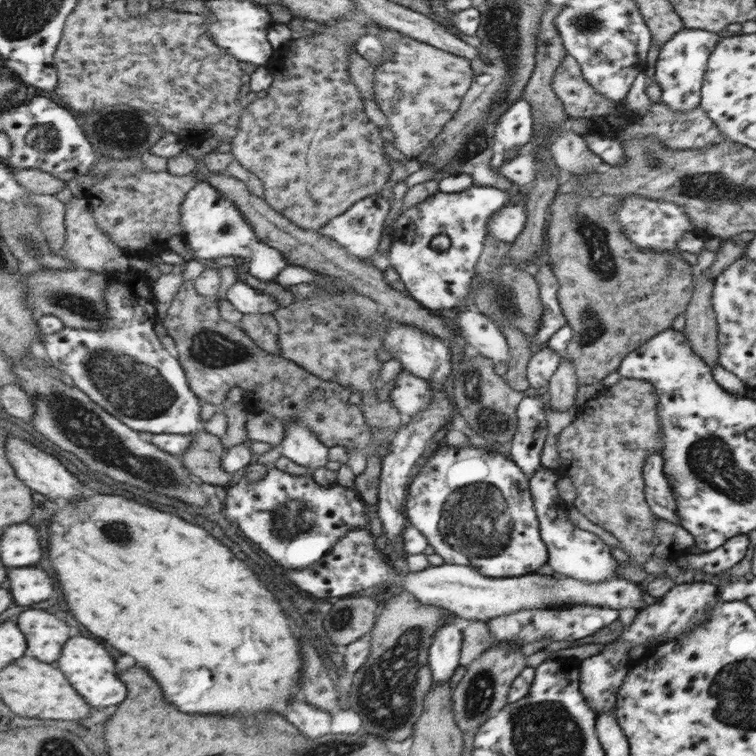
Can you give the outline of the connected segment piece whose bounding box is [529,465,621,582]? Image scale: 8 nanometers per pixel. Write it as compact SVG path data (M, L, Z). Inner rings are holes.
M542 465L529 478L533 498L536 500L541 538L545 541L549 551L548 565L560 577L566 576L576 580L598 582L606 581L612 577L620 577L618 569L621 568L621 565L612 556L610 547L596 534L582 530L568 520L567 506L564 506L562 498L558 496L556 480L558 480L558 476L552 472L552 469L548 470Z

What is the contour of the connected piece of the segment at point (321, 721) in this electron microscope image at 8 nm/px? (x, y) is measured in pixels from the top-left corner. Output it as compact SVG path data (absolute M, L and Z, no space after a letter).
M294 700L290 704L290 722L294 722L294 726L302 734L306 734L308 738L320 738L330 734L330 726L332 726L332 717L329 712L316 708L312 704L298 702Z

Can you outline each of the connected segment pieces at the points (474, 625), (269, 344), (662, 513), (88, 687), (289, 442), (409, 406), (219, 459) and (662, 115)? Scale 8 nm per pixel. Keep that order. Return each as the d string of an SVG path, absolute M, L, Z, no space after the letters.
M484 621L463 623L464 646L461 649L460 666L466 667L472 660L478 659L482 652L489 650L496 643L494 635Z
M247 314L243 320L244 329L256 344L272 354L282 354L280 334L282 327L275 314Z
M660 453L650 456L644 465L642 477L645 478L649 506L653 508L658 519L669 521L681 527L677 516L676 497L670 479L664 473L664 459Z
M76 636L66 644L66 654L62 656L60 662L62 670L66 670L66 674L70 676L70 681L74 682L74 686L78 686L78 690L90 700L90 704L94 706L116 706L122 704L128 698L128 686L126 682L118 676L118 664L114 654L98 640L94 638L86 638L86 636Z
M294 419L287 426L287 438L282 445L286 456L312 471L324 467L328 462L328 447L310 431L310 427L300 419Z
M403 371L396 380L390 398L403 417L419 414L433 402L435 390L423 379Z
M206 430L196 433L194 447L184 458L186 465L196 477L200 477L203 482L214 485L231 486L239 479L239 474L226 471L224 465L226 449L225 438L215 436Z
M664 101L652 103L652 112L644 113L644 134L658 138L663 146L672 150L700 150L706 146L717 145L726 141L724 133L718 129L717 123L706 114L706 111L697 106L691 111L673 111Z

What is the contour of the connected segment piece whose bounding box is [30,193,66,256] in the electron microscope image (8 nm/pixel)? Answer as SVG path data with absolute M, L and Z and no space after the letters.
M34 194L30 196L32 202L44 208L44 220L40 222L42 231L48 236L48 243L52 251L59 256L64 256L64 244L66 236L66 206L61 202L56 194L44 195Z

